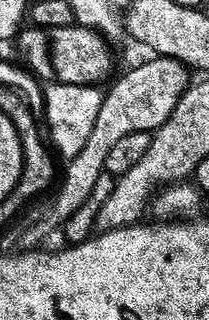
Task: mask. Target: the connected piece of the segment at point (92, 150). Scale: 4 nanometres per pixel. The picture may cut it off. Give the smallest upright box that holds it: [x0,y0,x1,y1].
[23,57,189,249]

